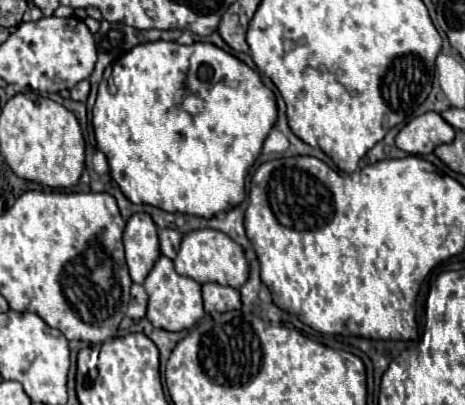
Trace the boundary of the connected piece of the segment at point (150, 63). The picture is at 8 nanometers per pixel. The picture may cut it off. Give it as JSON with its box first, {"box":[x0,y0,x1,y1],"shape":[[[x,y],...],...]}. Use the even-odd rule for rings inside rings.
{"box":[92,40,278,218],"shape":[[[156,40],[156,42],[138,44],[134,50],[130,50],[126,56],[122,56],[118,62],[114,62],[104,72],[92,114],[94,114],[92,126],[94,126],[98,150],[102,150],[106,154],[108,164],[110,164],[110,174],[128,200],[132,200],[134,204],[150,204],[150,206],[156,206],[156,208],[166,210],[166,212],[182,212],[182,214],[212,218],[218,212],[232,210],[234,206],[238,206],[246,198],[246,190],[244,190],[246,184],[244,182],[246,182],[248,170],[256,162],[256,158],[260,156],[262,142],[266,140],[268,132],[272,130],[276,116],[278,116],[278,110],[276,110],[276,96],[270,88],[264,86],[260,74],[256,70],[248,68],[236,56],[220,50],[218,46],[209,42],[194,42],[192,46],[180,46],[176,42]]]}

